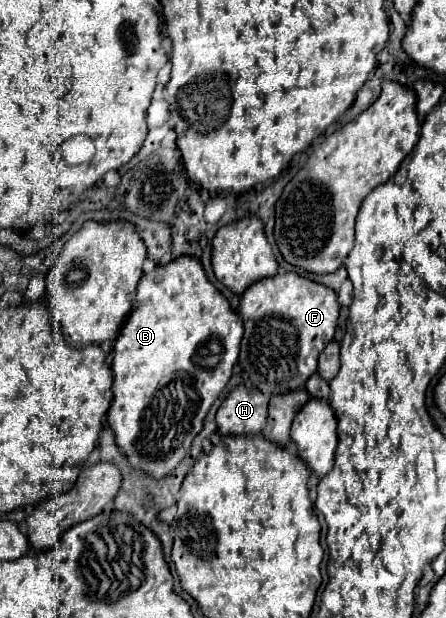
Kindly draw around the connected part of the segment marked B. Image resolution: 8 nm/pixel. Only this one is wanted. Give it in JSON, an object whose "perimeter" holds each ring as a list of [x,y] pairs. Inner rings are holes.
{"perimeter":[[[179,256],[175,260],[171,260],[169,264],[159,264],[155,266],[153,272],[143,274],[143,278],[137,284],[137,298],[135,298],[135,308],[129,316],[129,320],[125,322],[125,326],[121,328],[121,334],[115,340],[113,346],[113,354],[111,354],[111,370],[113,370],[113,402],[107,414],[107,420],[115,432],[115,440],[119,444],[119,448],[129,456],[129,464],[133,468],[139,468],[143,472],[149,472],[151,476],[167,476],[173,472],[173,468],[179,464],[179,460],[183,460],[183,456],[187,454],[187,450],[191,448],[193,438],[201,432],[203,428],[203,418],[207,416],[211,404],[217,400],[219,392],[225,388],[225,384],[229,382],[231,374],[233,374],[233,366],[237,362],[239,356],[239,344],[243,338],[243,320],[241,316],[231,308],[229,300],[209,282],[203,264],[199,258],[195,256]]]}

